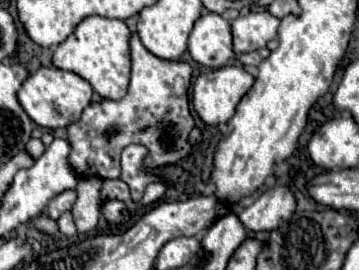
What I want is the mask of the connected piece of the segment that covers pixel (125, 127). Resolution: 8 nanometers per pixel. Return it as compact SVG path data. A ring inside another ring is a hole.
M137 35L131 37L131 83L129 91L123 99L111 101L103 99L91 103L83 117L77 123L67 127L67 141L71 145L71 165L75 173L83 179L91 177L91 169L95 175L103 179L119 179L119 155L121 149L135 143L147 147L145 167L149 171L165 169L167 165L175 165L191 155L189 133L195 127L195 121L189 113L187 89L191 83L191 67L181 61L163 61L151 55L139 41ZM91 143L107 143L105 149L97 151Z

